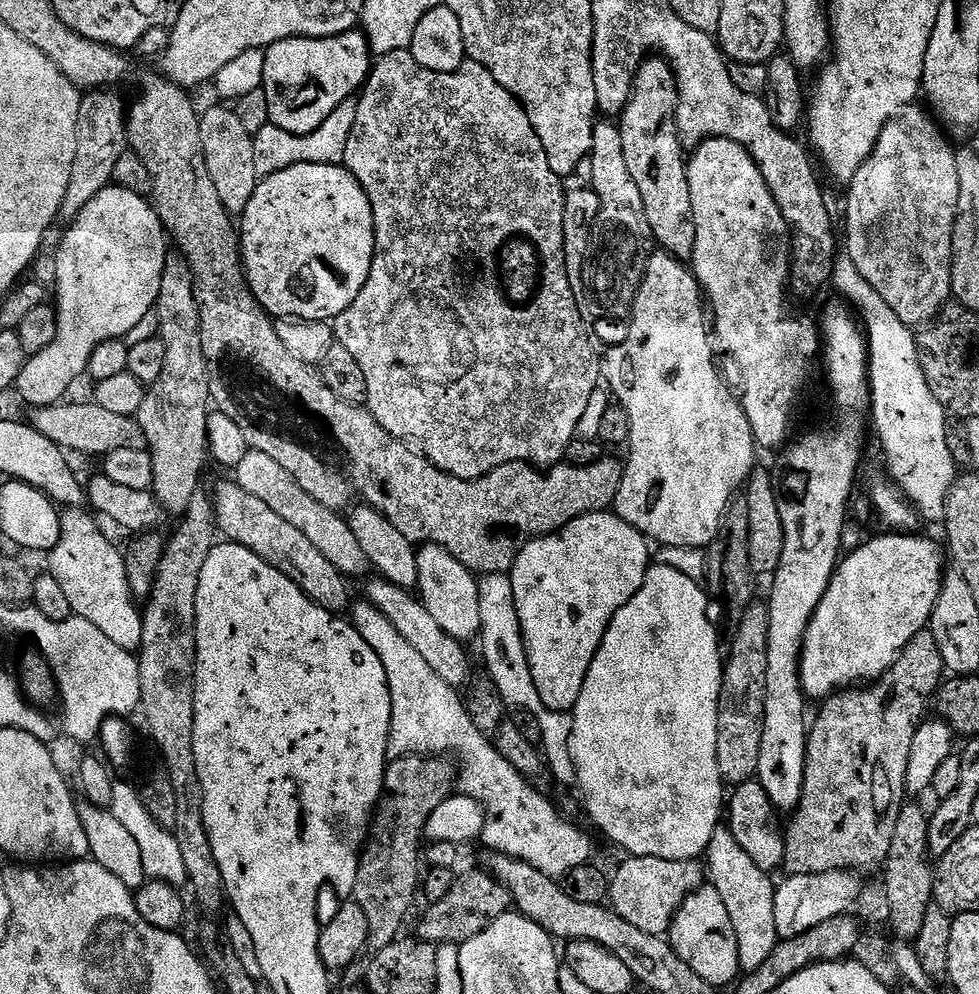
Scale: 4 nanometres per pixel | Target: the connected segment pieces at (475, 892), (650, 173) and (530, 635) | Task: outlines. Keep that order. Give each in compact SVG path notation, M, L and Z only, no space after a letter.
M486 870L480 872L460 872L454 886L450 886L450 894L442 898L442 902L428 904L428 913L420 920L419 939L434 945L465 944L470 938L482 934L486 926L490 926L498 918L502 918L513 907L512 896L508 887L495 880Z
M649 58L640 66L636 81L632 84L632 97L618 117L618 127L622 138L622 154L630 170L630 178L638 182L642 194L644 213L652 231L653 241L663 251L669 252L678 260L691 261L696 242L694 214L690 206L690 182L688 181L688 161L686 149L680 143L680 131L676 125L676 107L680 101L680 85L672 65L663 58Z
M615 511L595 512L579 516L574 522L570 522L565 528L559 528L557 532L551 532L549 536L539 536L537 540L530 540L521 548L520 553L516 556L516 561L511 570L512 585L514 586L514 606L518 606L518 622L522 630L522 638L526 646L526 658L530 662L530 674L534 678L534 686L538 690L538 698L550 710L555 712L571 713L578 702L578 694L582 694L582 686L586 682L586 674L590 670L590 662L594 662L596 651L600 649L602 638L618 610L638 594L642 582L646 578L650 567L650 547L646 537L630 522L626 522L621 516L617 516Z

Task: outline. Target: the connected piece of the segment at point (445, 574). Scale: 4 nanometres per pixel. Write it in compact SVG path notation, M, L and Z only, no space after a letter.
M425 544L417 551L418 558L418 599L430 610L438 626L450 634L450 638L461 642L475 641L482 626L482 606L478 606L480 581L477 573L470 571L454 554L437 544Z

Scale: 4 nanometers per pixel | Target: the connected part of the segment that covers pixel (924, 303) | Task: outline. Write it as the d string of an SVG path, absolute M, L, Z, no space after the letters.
M916 106L909 107L899 116L895 116L882 130L876 148L866 158L866 162L862 162L858 174L854 174L852 183L847 185L848 209L844 212L844 228L842 224L842 240L843 243L844 240L848 243L846 254L852 259L854 266L858 266L858 274L862 274L862 278L866 278L866 282L870 282L870 286L874 286L874 290L882 294L883 300L890 305L890 310L894 310L894 314L898 314L898 318L902 318L902 322L910 326L924 326L935 321L940 315L940 309L949 303L952 296L952 235L958 206L957 149L948 145L949 137L942 131L941 125L927 111L919 112L918 109Z

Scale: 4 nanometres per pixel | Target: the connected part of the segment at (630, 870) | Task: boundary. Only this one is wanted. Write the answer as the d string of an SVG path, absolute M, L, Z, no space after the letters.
M633 856L625 861L617 870L616 877L611 877L610 906L619 916L626 918L630 926L638 926L638 930L646 930L646 934L664 936L682 902L686 902L686 898L705 883L705 869L695 860Z

